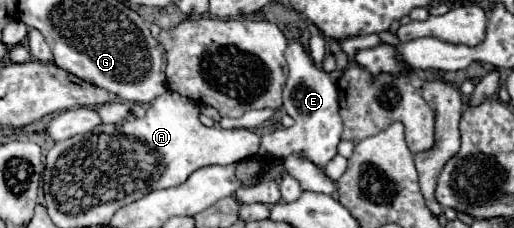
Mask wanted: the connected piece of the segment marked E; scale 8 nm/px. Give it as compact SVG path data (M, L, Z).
M291 38L287 42L285 58L289 64L289 78L283 90L283 108L291 118L295 118L295 124L291 128L275 130L263 136L259 154L271 158L287 158L291 156L291 152L299 152L301 156L307 156L307 160L315 160L315 164L323 168L337 154L337 144L341 140L339 136L343 132L337 86L329 78L329 74L313 62L299 38Z

